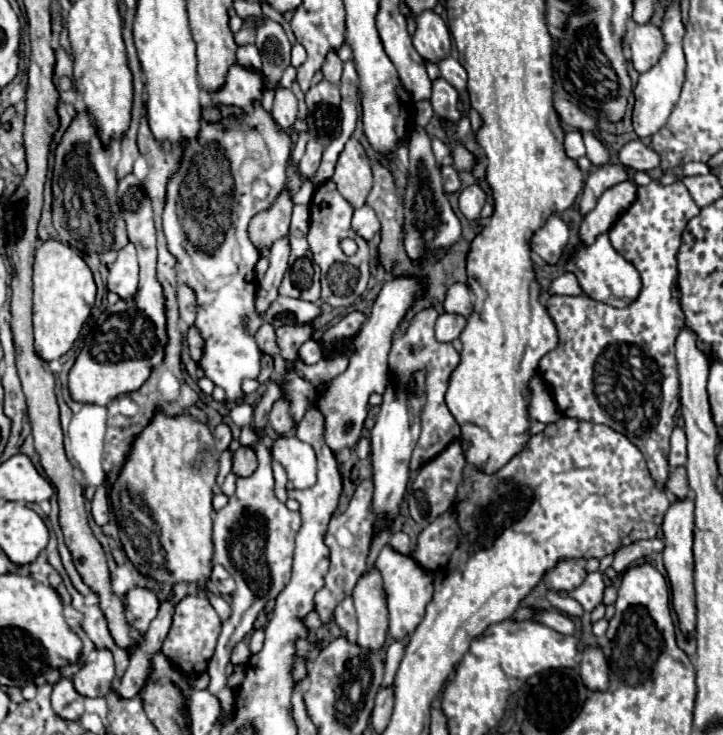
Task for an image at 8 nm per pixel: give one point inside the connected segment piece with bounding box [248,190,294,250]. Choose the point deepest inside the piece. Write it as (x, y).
(265, 227)

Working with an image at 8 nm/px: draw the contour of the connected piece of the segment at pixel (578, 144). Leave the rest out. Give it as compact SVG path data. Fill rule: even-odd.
M572 130L564 136L564 152L568 154L568 158L576 160L580 156L584 156L584 142L582 142L582 134L578 130Z

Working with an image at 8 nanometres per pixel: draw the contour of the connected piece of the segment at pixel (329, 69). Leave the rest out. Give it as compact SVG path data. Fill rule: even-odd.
M330 52L326 56L326 62L322 66L322 74L328 82L332 84L340 84L340 76L342 76L342 60L338 58L336 52Z

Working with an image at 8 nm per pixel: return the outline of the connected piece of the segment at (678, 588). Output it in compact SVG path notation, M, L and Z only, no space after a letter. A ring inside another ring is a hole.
M678 498L670 504L666 516L664 516L664 524L662 524L662 532L664 532L664 566L668 572L668 580L672 586L672 606L678 614L680 620L680 628L682 632L690 634L694 632L696 626L696 606L694 606L694 558L692 558L692 526L694 526L694 506L692 506L692 498Z

